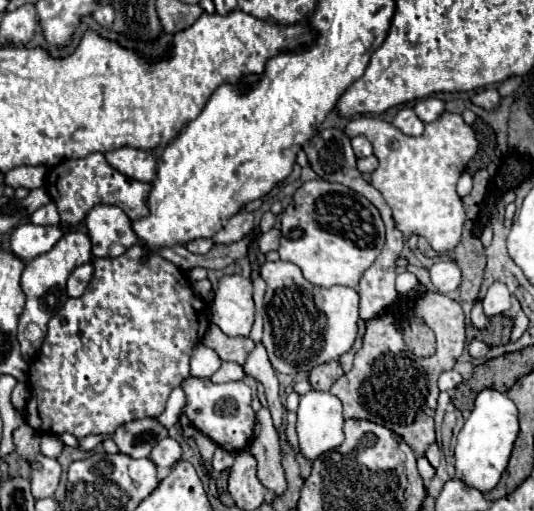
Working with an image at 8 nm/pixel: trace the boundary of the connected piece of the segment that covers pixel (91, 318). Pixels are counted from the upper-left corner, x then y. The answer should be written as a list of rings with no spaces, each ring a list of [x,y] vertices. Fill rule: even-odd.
[[[133,245],[131,249],[127,249],[121,257],[103,257],[103,259],[93,259],[95,265],[95,273],[93,273],[93,283],[89,285],[89,289],[77,297],[77,299],[67,299],[67,303],[63,305],[63,309],[49,321],[49,331],[45,337],[45,343],[41,347],[41,351],[37,353],[37,357],[31,359],[31,369],[29,369],[29,389],[31,389],[31,399],[27,403],[27,423],[39,431],[39,433],[71,433],[77,439],[83,439],[87,435],[111,435],[115,433],[117,427],[121,427],[123,423],[129,423],[133,419],[143,419],[143,417],[159,417],[165,409],[167,397],[169,393],[179,387],[179,383],[189,377],[189,357],[193,347],[201,341],[201,337],[205,335],[207,327],[209,327],[209,317],[207,317],[207,305],[201,297],[197,297],[191,291],[191,283],[189,279],[169,261],[165,261],[159,253],[149,253],[145,251],[143,245]],[[61,319],[67,319],[67,325],[61,325]]]

